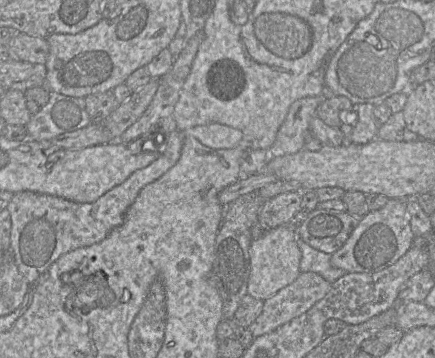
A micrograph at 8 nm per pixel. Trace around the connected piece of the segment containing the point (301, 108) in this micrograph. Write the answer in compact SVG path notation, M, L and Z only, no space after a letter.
M324 96L304 97L296 100L289 108L276 139L269 148L269 156L281 157L305 149L305 134L311 119L316 115Z

